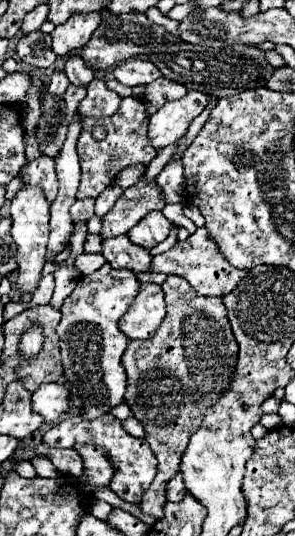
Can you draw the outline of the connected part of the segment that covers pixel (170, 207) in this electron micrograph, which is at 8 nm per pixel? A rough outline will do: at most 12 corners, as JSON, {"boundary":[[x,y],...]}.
{"boundary":[[182,203],[166,204],[162,213],[192,234],[197,227],[184,216]]}

